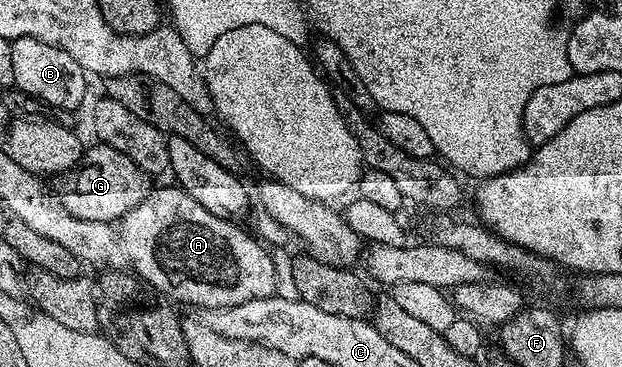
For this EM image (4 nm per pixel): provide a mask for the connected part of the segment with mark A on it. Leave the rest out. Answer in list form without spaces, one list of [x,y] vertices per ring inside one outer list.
[[[179,185],[164,186],[160,191],[155,191],[147,201],[134,208],[127,216],[120,219],[118,223],[118,233],[120,240],[124,244],[124,252],[130,262],[134,262],[135,268],[140,272],[139,277],[149,282],[156,290],[161,290],[168,299],[173,303],[185,302],[188,306],[205,306],[208,312],[221,310],[222,308],[230,308],[234,304],[246,304],[246,300],[254,300],[255,298],[271,298],[277,293],[276,290],[276,262],[271,258],[269,247],[265,245],[259,237],[246,234],[244,231],[236,227],[235,221],[219,218],[210,212],[206,212],[206,208],[202,208],[202,204],[198,204],[198,200],[194,200],[194,196],[190,196],[185,190],[180,189]]]

